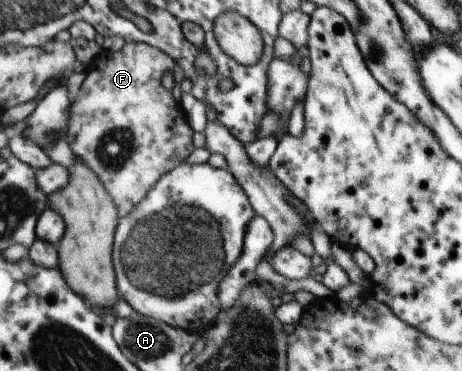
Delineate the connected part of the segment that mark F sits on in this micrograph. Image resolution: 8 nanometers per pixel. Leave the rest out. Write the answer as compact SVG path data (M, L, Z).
M125 43L118 52L105 51L96 58L76 102L71 102L67 142L77 157L86 162L102 180L110 199L117 206L118 217L126 217L132 212L158 178L170 168L178 167L178 162L184 162L194 150L190 142L192 130L186 124L178 102L160 84L164 70L172 74L174 67L174 60L158 48L144 43Z

